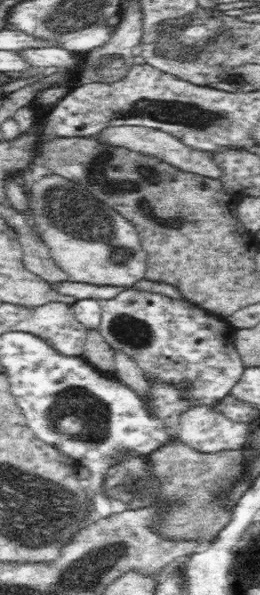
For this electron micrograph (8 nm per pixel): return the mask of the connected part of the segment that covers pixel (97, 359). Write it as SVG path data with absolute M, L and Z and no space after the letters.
M98 330L88 332L84 360L92 368L98 368L100 372L112 372L112 376L118 376L116 374L116 350L104 340L102 332L98 332Z

